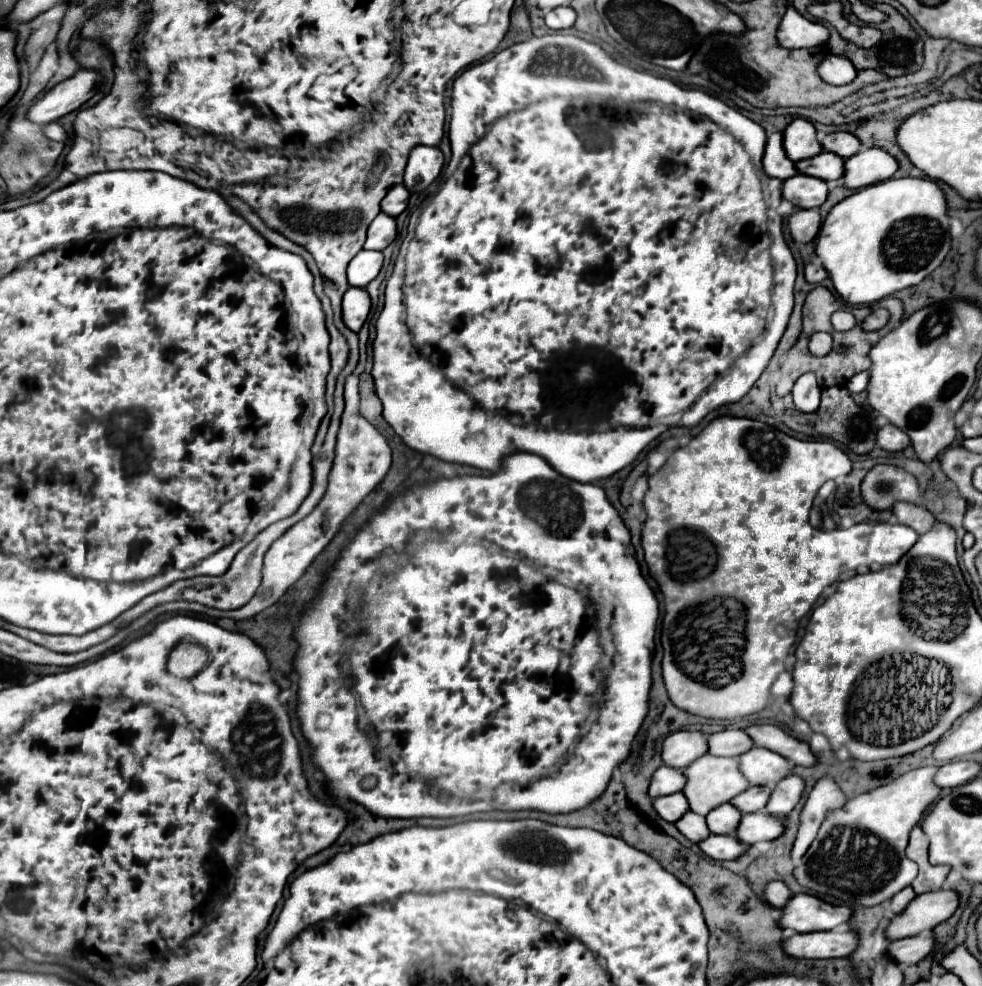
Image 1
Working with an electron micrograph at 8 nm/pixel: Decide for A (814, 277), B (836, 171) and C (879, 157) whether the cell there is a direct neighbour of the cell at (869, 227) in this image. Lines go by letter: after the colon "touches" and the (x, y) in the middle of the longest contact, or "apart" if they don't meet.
A: touches (823, 268)
B: apart
C: touches (873, 183)

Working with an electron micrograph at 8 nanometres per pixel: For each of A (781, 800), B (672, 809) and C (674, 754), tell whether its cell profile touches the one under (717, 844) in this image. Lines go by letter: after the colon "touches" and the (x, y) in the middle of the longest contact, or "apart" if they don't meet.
A: apart
B: apart
C: apart

